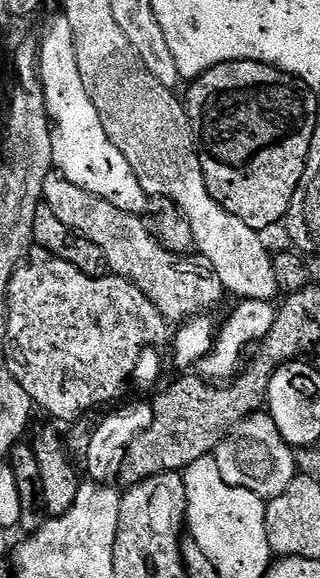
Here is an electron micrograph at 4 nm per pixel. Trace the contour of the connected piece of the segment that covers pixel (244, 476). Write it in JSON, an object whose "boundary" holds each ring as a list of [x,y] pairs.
{"boundary":[[[261,411],[252,413],[228,433],[215,451],[214,464],[230,486],[242,487],[269,501],[282,495],[298,475],[295,455],[295,450],[282,437],[269,413]]]}

